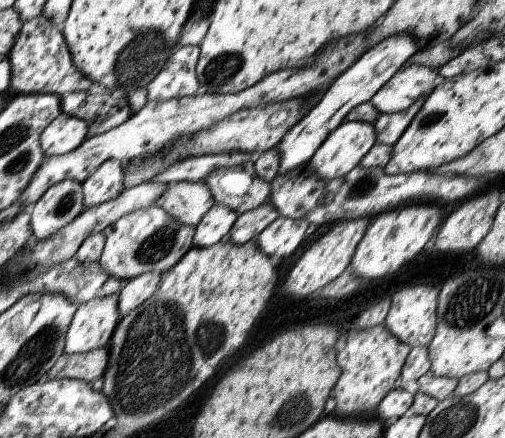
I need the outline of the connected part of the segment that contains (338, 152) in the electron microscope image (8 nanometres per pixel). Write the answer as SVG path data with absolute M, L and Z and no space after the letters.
M344 120L309 162L320 179L339 178L358 166L376 141L374 123Z

